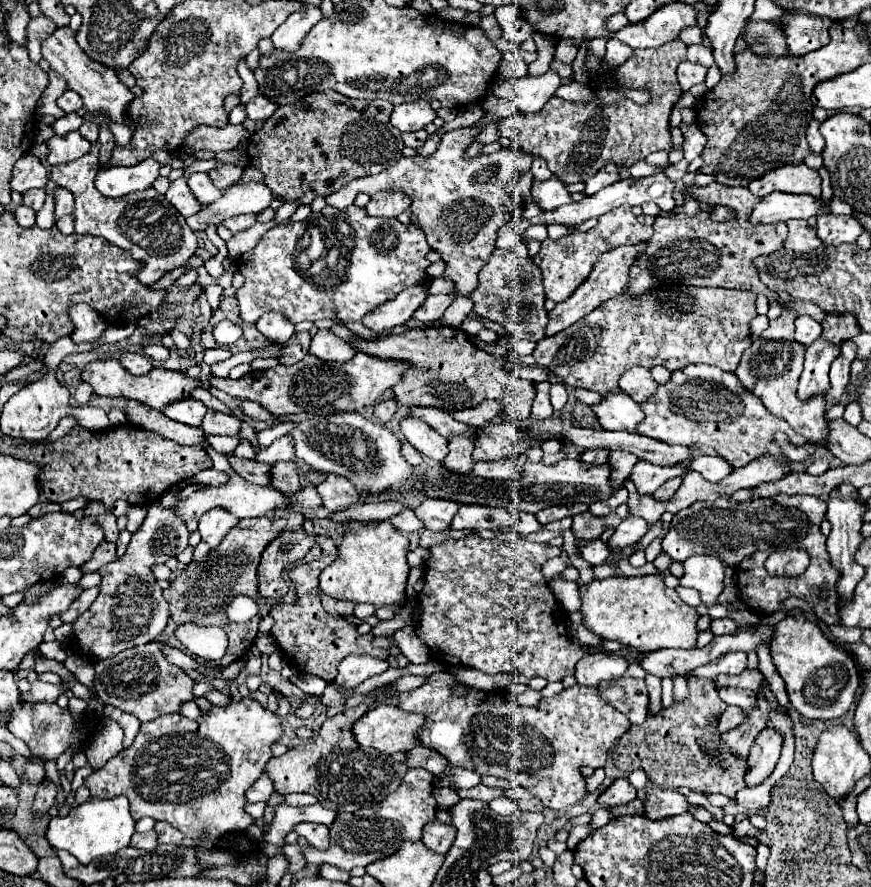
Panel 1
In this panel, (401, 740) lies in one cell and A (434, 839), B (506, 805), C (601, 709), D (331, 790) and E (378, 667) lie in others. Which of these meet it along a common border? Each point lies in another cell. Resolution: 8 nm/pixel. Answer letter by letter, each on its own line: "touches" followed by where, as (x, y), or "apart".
A: apart
B: apart
C: touches (414, 713)
D: touches (357, 742)
E: apart

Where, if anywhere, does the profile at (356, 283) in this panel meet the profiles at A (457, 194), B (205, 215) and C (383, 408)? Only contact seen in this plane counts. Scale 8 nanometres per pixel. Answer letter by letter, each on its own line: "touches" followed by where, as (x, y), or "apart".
A: touches (423, 233)
B: apart
C: apart

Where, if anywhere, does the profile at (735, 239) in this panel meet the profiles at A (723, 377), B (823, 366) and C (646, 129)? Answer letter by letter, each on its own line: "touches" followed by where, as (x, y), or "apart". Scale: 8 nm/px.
A: apart
B: apart
C: apart

